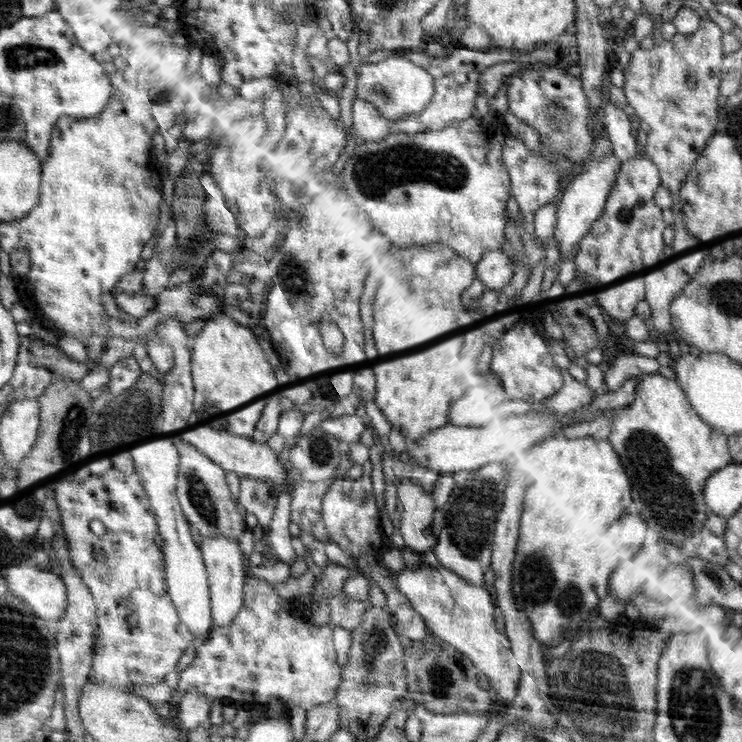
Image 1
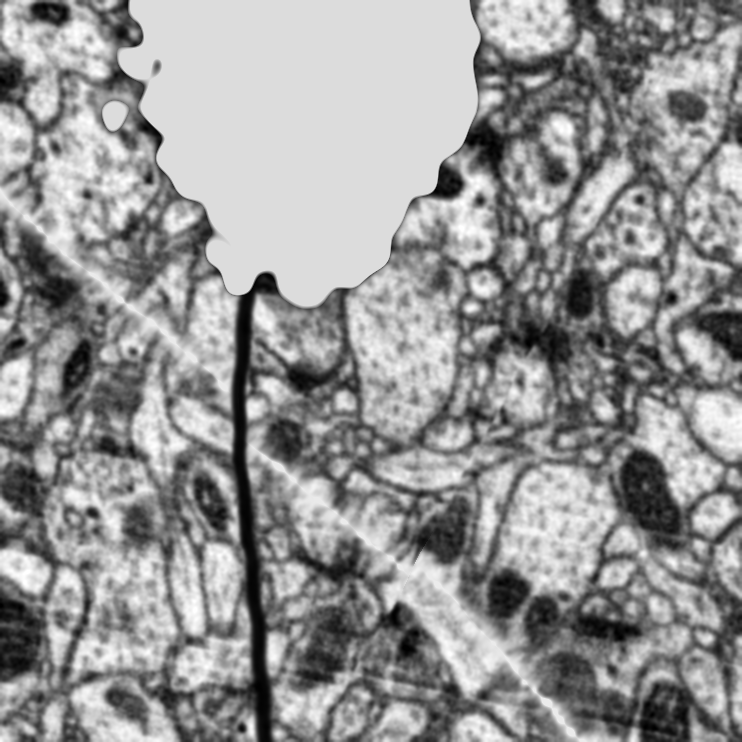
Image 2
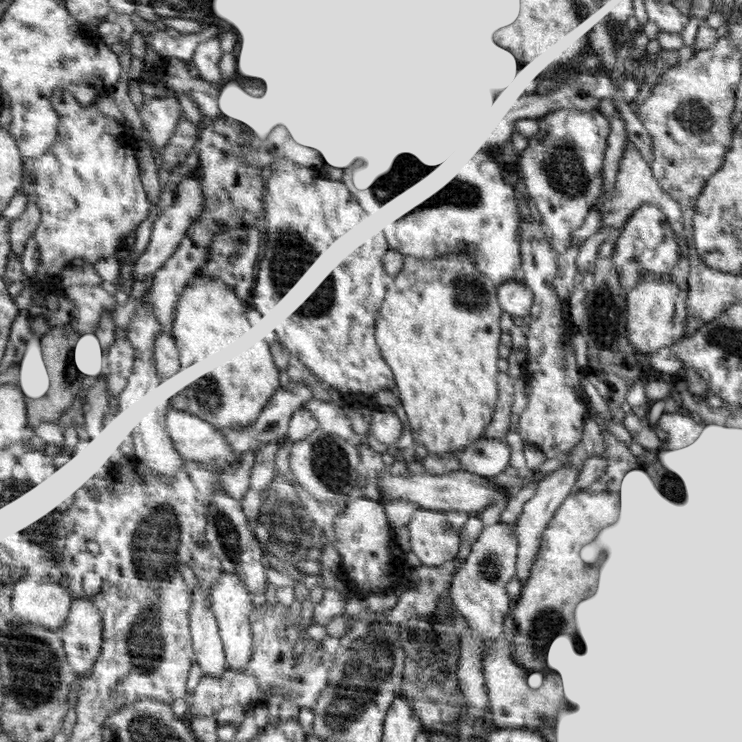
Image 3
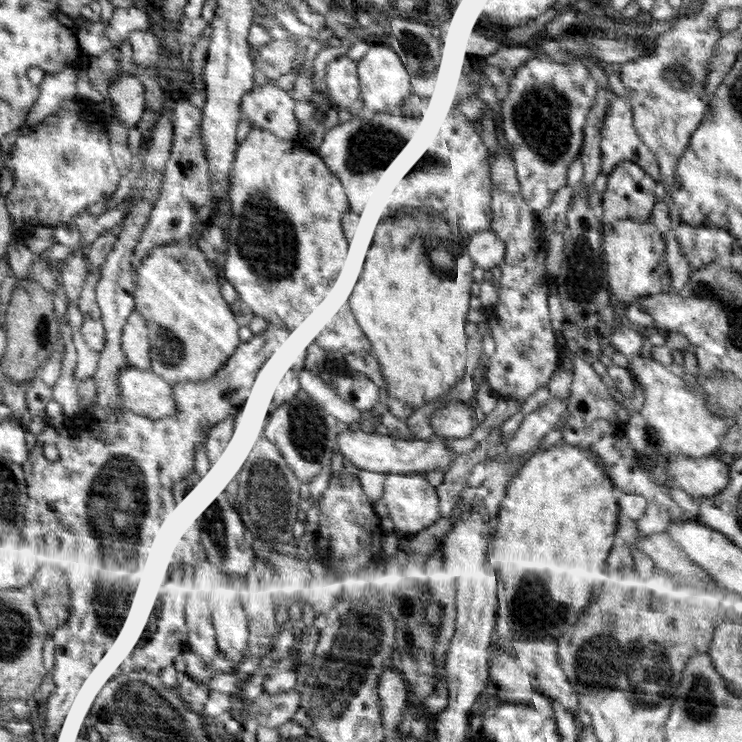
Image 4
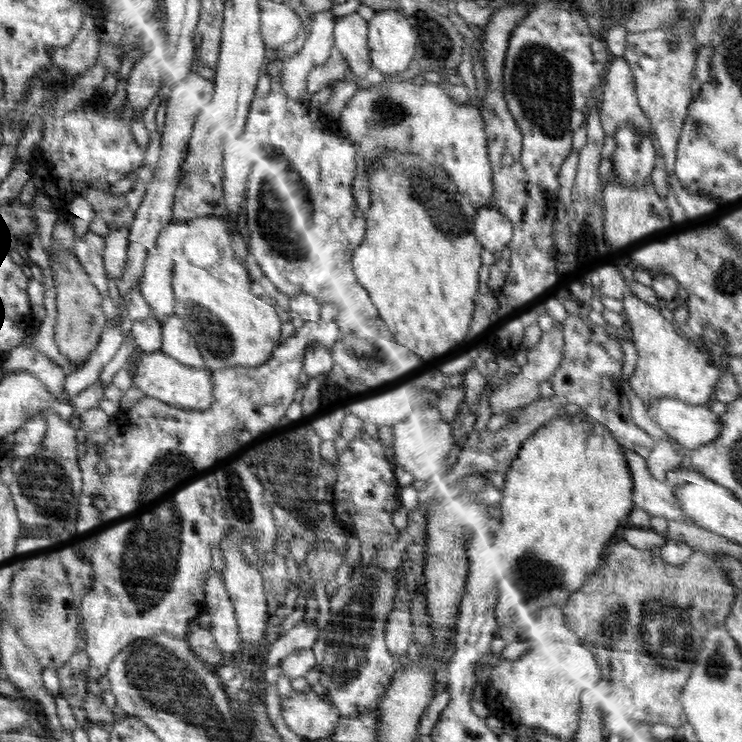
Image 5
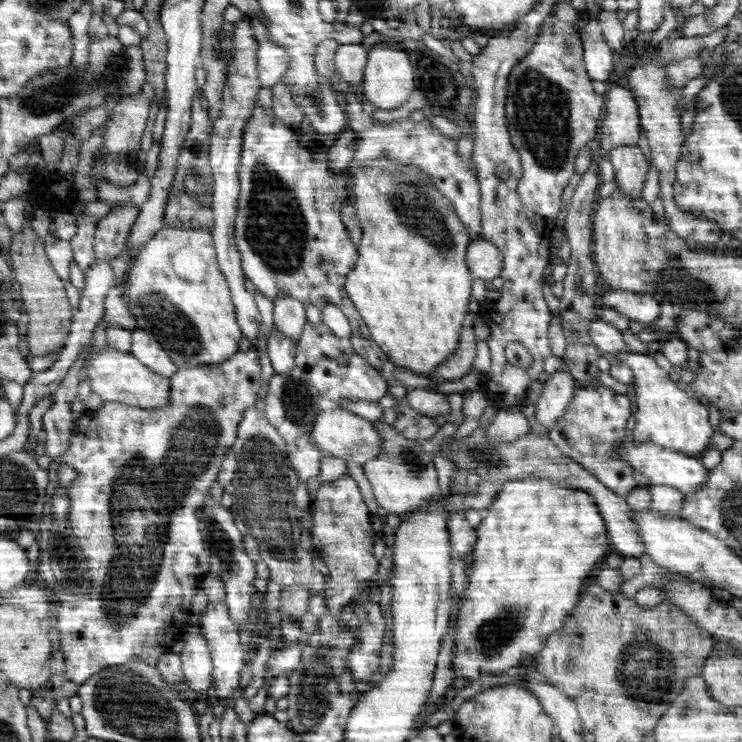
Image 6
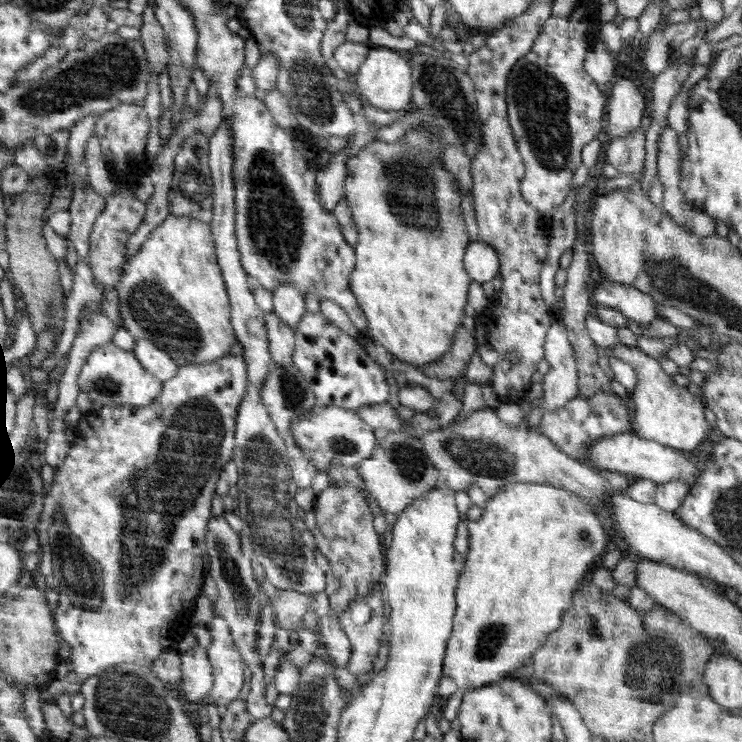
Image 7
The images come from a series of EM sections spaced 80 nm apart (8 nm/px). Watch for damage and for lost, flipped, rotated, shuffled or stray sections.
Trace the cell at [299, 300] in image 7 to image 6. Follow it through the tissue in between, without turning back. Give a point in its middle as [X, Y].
[289, 314]

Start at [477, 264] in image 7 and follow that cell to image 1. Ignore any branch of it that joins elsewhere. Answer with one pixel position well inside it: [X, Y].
[494, 270]

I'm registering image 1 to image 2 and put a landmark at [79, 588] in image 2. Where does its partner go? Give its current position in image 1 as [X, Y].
[88, 604]

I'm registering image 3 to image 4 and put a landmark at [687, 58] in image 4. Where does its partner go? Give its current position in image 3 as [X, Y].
[702, 98]

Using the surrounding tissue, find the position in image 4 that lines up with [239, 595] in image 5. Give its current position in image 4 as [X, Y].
[226, 636]

